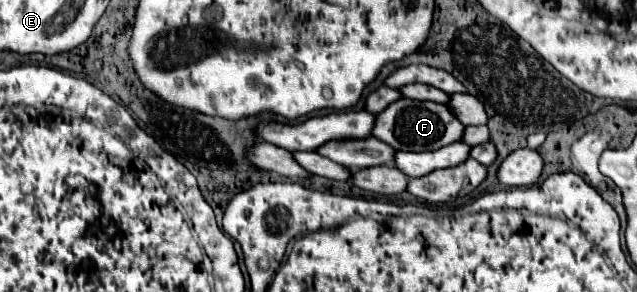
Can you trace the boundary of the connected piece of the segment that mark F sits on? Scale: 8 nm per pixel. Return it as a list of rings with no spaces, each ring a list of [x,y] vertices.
[[[401,98],[399,102],[393,102],[387,110],[383,110],[373,128],[373,136],[387,142],[395,150],[405,150],[405,152],[425,152],[425,150],[439,150],[447,144],[461,142],[465,134],[465,126],[457,120],[457,116],[447,110],[445,104],[437,102],[419,102],[419,100],[409,100]]]

